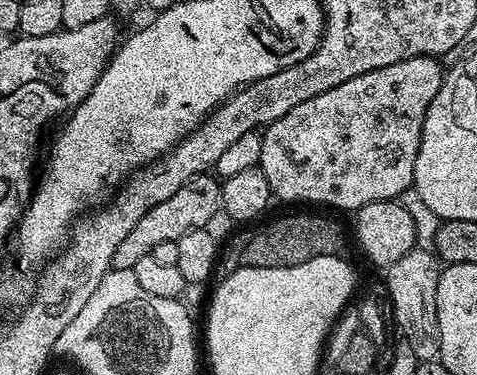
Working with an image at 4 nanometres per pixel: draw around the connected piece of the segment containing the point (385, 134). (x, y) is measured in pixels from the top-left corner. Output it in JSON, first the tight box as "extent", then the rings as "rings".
{"extent":[261,57,443,209],"rings":[[[416,57],[399,63],[391,63],[391,67],[379,67],[375,71],[367,71],[367,75],[355,75],[355,79],[347,79],[347,83],[339,83],[339,87],[331,87],[331,91],[323,91],[323,95],[315,95],[315,99],[307,99],[307,103],[299,103],[292,111],[287,111],[283,119],[271,123],[261,137],[261,173],[267,179],[270,194],[274,198],[282,197],[285,201],[314,201],[317,205],[334,205],[337,209],[362,209],[367,203],[376,201],[392,201],[400,198],[404,189],[410,188],[415,171],[415,155],[419,151],[423,119],[427,115],[427,107],[431,107],[431,99],[441,86],[443,65],[435,57]]]}

